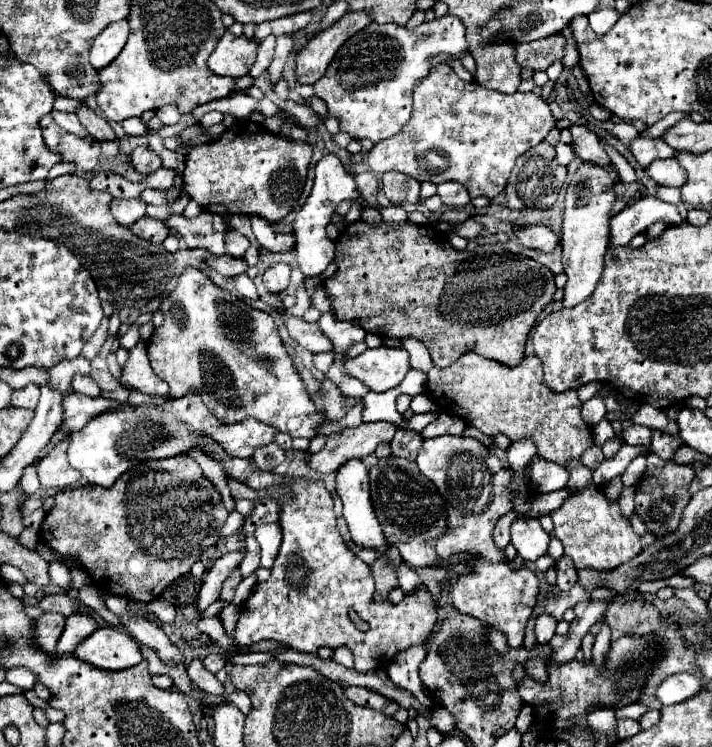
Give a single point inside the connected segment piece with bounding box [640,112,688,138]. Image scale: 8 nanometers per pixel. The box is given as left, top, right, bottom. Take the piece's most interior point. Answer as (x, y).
(657, 130)

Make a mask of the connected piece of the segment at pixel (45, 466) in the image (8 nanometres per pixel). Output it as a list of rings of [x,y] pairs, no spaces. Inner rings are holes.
[[[68,440],[56,444],[48,456],[44,456],[36,470],[40,476],[42,488],[70,488],[80,480],[80,472],[76,472],[66,460]]]

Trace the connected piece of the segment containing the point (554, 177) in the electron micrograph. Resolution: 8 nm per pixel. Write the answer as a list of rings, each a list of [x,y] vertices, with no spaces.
[[[540,142],[534,148],[530,148],[528,152],[524,152],[522,156],[518,156],[516,166],[504,188],[506,204],[508,204],[508,208],[526,208],[526,206],[550,208],[556,202],[564,180],[566,180],[566,166],[560,166],[556,162],[554,146],[550,146],[548,142]]]

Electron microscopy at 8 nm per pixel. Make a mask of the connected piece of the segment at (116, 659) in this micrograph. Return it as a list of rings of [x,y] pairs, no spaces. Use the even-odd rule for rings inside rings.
[[[98,628],[82,640],[74,656],[102,670],[126,670],[142,662],[138,642],[124,628]]]

